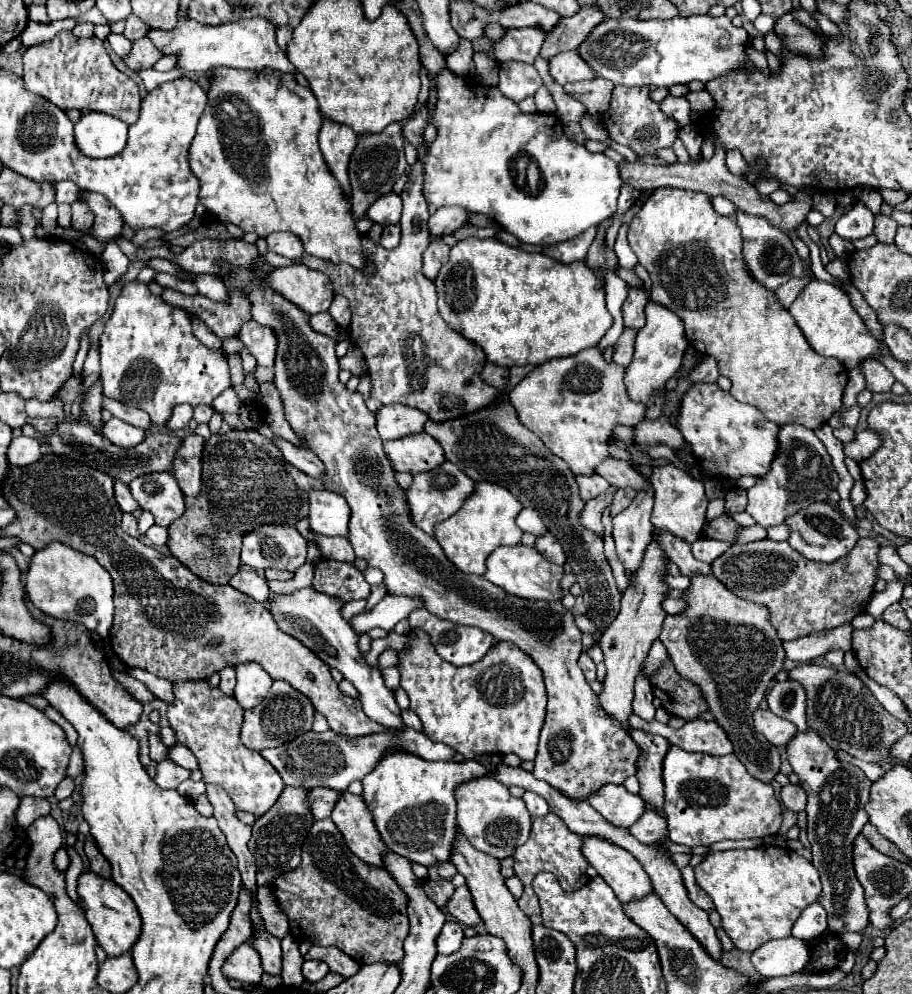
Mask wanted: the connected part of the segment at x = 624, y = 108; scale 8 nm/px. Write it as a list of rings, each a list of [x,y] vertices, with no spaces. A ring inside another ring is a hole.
[[[617,85],[613,89],[611,105],[609,105],[607,113],[601,115],[601,121],[603,121],[603,127],[607,129],[609,137],[613,141],[621,143],[621,145],[631,147],[635,151],[637,159],[655,157],[655,153],[659,149],[671,147],[673,141],[679,135],[679,125],[675,125],[675,121],[671,121],[671,117],[661,113],[659,105],[649,99],[649,89],[647,87],[627,89],[623,85]]]

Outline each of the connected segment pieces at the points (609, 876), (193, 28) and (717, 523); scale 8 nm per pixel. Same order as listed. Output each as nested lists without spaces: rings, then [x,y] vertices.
[[[585,837],[583,855],[597,869],[597,873],[603,875],[605,883],[615,891],[621,903],[633,903],[653,893],[649,875],[625,849],[619,849],[599,837]]]
[[[179,17],[177,25],[171,31],[153,29],[147,35],[155,47],[163,55],[173,55],[177,59],[177,67],[185,71],[205,73],[217,67],[229,67],[229,69],[277,69],[283,73],[297,73],[297,67],[287,59],[287,55],[277,47],[275,41],[275,27],[269,21],[263,21],[261,17],[227,23],[227,25],[201,25],[193,19]]]
[[[723,513],[711,521],[707,521],[703,525],[703,537],[715,537],[719,541],[725,541],[725,543],[735,543],[737,539],[737,531],[741,529],[741,525],[737,525],[729,513]]]

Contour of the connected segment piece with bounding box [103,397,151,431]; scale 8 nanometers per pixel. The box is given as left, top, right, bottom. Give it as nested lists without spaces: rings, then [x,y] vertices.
[[[105,397],[105,403],[103,403],[105,409],[109,409],[115,417],[123,419],[125,423],[131,423],[143,431],[149,431],[151,429],[151,417],[141,411],[141,409],[133,409],[133,407],[127,407],[127,405],[119,405],[119,401],[111,401]]]

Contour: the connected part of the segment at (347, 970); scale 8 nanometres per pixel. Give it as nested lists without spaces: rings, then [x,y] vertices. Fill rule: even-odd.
[[[315,943],[311,945],[311,949],[309,949],[309,952],[305,955],[305,960],[311,959],[325,961],[333,973],[339,973],[339,975],[343,975],[343,977],[355,975],[355,973],[359,971],[359,967],[361,967],[357,961],[353,961],[347,953],[339,951],[337,947],[322,947],[315,945]]]

